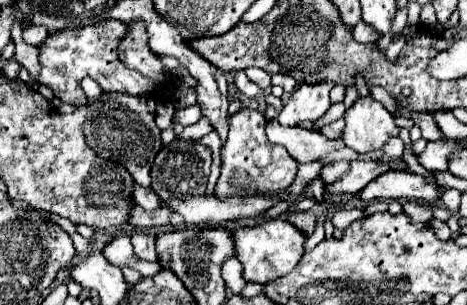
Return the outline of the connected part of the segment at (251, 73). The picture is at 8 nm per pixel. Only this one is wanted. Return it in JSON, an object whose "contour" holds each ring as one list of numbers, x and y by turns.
{"contour":[[247,69,245,75,247,75,247,79,249,79,251,83,259,85,261,89,267,89,267,87,271,85,271,75,265,73,265,71,261,71,261,69]]}

